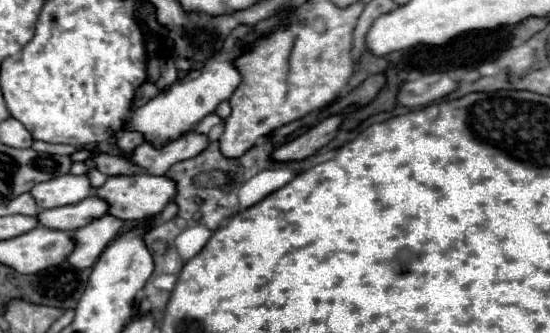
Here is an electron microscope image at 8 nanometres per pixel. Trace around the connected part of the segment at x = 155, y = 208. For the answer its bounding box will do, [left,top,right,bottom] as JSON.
[97,174,177,220]

